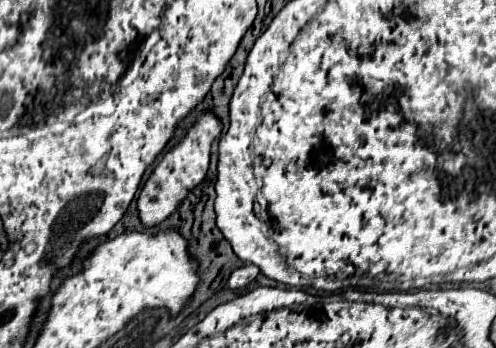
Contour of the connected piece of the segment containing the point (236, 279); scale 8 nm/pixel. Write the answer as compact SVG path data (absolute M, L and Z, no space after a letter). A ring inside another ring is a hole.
M246 264L246 266L242 266L242 268L236 268L236 270L230 274L230 278L228 278L228 286L230 286L232 290L242 288L242 286L246 286L250 280L254 280L258 274L260 274L260 270L258 270L256 266Z

